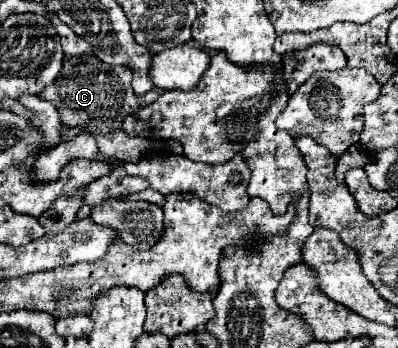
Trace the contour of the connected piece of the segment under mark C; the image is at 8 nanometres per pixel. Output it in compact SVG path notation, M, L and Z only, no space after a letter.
M84 56L80 60L70 60L68 64L64 62L64 68L58 76L56 82L52 82L48 88L44 88L44 92L40 94L44 100L54 102L54 106L60 110L60 118L66 126L78 126L78 128L86 128L98 142L98 148L104 156L114 158L114 160L126 160L126 162L138 162L138 158L142 156L142 152L146 152L148 148L152 148L152 140L140 138L140 136L130 136L122 130L122 120L148 106L154 102L159 94L155 90L151 90L142 96L134 94L132 86L130 86L130 68L120 66L118 70L108 70L106 66L102 66L104 70L100 70L100 64L96 56Z

